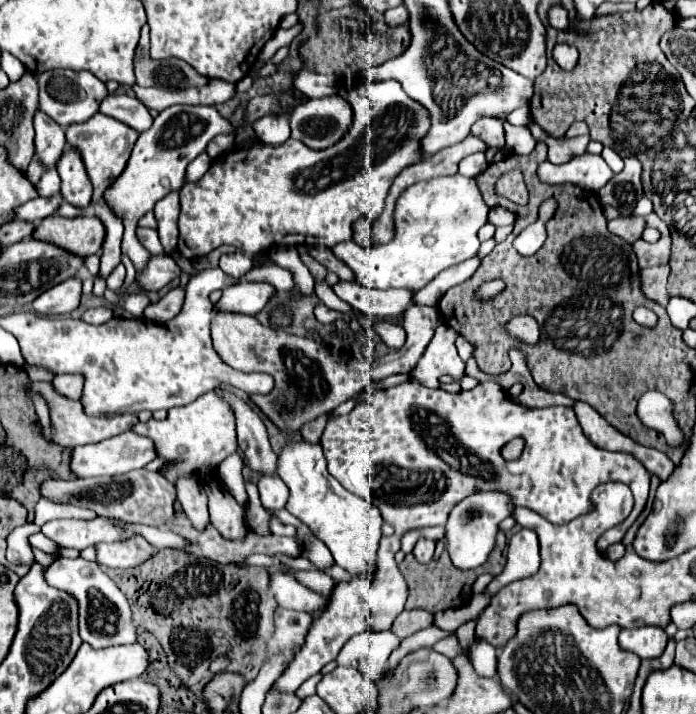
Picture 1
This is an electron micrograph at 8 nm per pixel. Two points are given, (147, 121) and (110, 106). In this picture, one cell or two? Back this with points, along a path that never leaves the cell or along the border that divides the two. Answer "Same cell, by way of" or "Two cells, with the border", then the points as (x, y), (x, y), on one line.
Same cell, by way of (116, 112)

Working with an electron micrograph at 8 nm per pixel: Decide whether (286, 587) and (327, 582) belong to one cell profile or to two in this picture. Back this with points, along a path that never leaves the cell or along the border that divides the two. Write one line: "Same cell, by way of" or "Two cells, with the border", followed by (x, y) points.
Two cells, with the border (283, 571), (284, 574), (290, 575), (295, 581), (301, 583), (302, 586), (324, 597), (327, 603)

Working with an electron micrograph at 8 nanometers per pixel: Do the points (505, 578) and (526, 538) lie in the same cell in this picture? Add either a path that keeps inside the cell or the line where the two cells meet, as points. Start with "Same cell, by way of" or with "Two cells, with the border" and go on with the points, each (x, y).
Same cell, by way of (523, 557)

